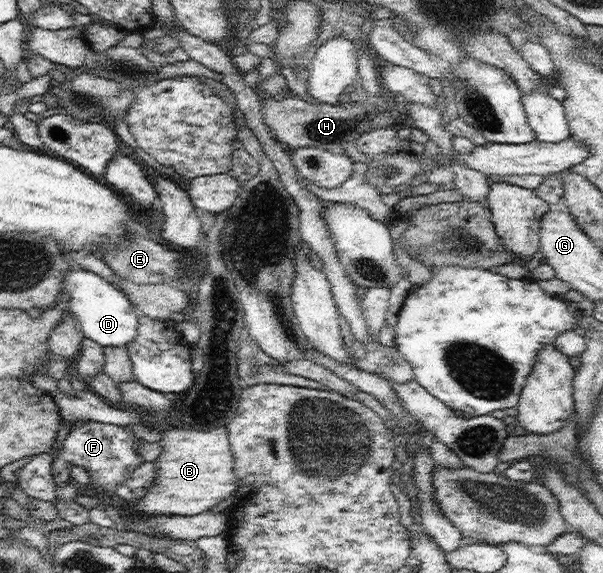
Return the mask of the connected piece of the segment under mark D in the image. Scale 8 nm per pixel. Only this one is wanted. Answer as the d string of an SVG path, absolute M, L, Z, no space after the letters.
M69 271L63 283L62 294L68 293L67 310L76 317L83 336L101 347L122 347L136 336L139 313L121 290L91 271Z

